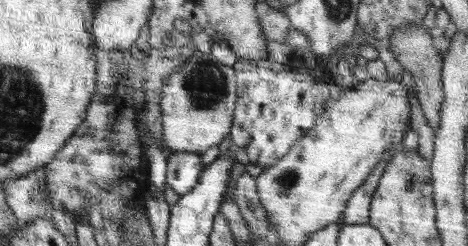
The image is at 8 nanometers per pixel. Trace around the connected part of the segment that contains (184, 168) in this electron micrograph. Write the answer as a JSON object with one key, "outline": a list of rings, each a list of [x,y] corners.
{"outline":[[[175,152],[169,156],[166,169],[166,183],[177,194],[189,194],[199,183],[202,174],[201,155],[196,153]]]}

